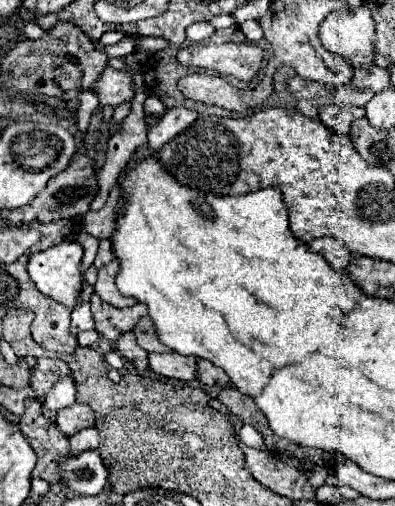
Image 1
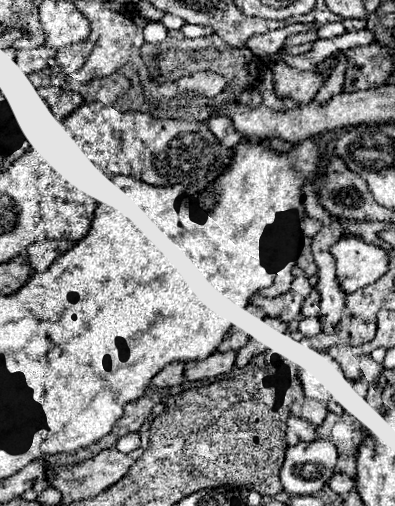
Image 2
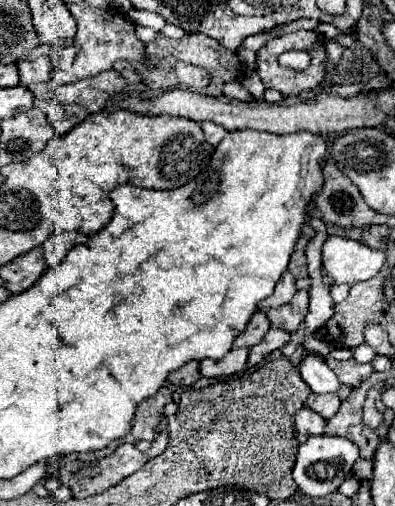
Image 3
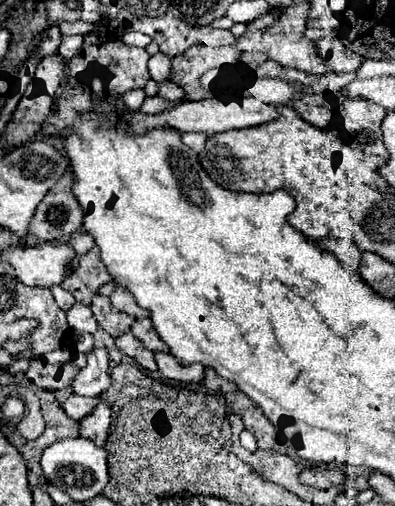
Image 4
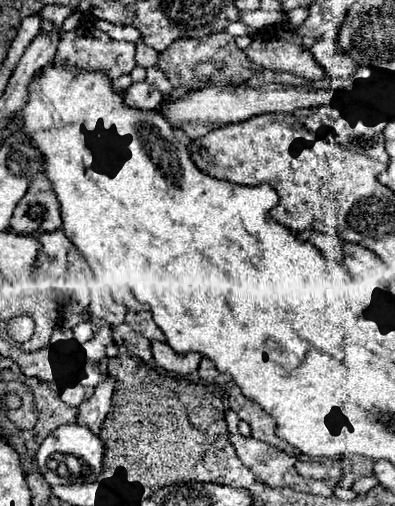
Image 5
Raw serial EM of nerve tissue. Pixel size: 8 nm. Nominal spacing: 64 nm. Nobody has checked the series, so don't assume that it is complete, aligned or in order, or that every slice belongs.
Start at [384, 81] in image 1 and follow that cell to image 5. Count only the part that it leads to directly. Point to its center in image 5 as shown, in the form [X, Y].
[325, 52]

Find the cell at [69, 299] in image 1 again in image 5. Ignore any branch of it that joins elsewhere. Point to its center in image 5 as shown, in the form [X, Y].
[14, 254]

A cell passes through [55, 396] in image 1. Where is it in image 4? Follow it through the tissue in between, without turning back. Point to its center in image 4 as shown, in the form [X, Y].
[93, 381]

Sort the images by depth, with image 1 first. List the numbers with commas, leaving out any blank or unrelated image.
1, 2, 3, 4, 5

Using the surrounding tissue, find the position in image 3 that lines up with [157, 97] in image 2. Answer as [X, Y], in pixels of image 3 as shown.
[147, 95]

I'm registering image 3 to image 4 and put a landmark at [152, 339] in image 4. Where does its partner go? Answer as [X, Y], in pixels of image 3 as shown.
[252, 332]

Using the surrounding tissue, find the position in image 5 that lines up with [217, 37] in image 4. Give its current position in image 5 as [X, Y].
[220, 45]

